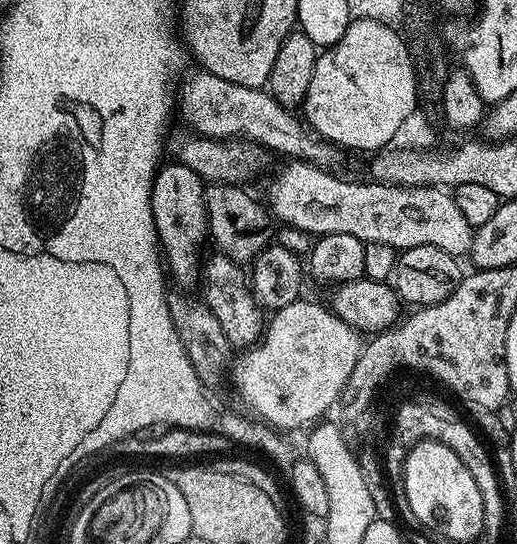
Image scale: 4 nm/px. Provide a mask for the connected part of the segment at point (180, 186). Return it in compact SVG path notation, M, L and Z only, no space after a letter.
M165 165L154 178L150 203L158 233L158 245L164 255L169 277L174 277L182 286L190 286L197 278L199 281L200 263L203 261L202 245L208 242L210 232L210 221L206 216L204 179L187 166Z

